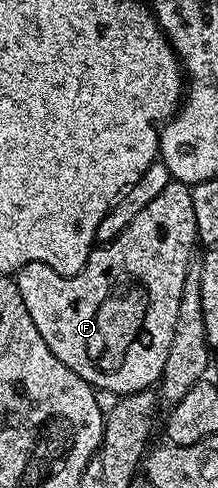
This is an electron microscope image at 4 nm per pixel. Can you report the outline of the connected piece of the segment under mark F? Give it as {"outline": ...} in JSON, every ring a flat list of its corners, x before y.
{"outline":[[172,181,168,185,164,185,163,191,151,203,144,205,144,209,140,209,140,213,136,213,136,217,132,217,130,224,115,239,111,239,109,243,95,246,94,250,90,252,84,269,78,275,66,279,63,275,57,275,48,265,29,263,17,271,16,282,20,289,20,297,24,297,28,317,32,317,32,321,36,321,36,329,40,329,40,337,44,337,48,349,52,349,52,353,56,353,56,357,60,357,60,361,64,361,64,365,68,365,68,369,72,369,72,373,79,375,84,382,89,383,99,392,111,391,111,396,114,397,135,395,138,391,153,388,159,382,164,363,168,358,168,351,172,346,172,333,176,326,177,310,180,306,181,293,184,290,185,275,192,266,190,254,193,253,197,243,198,230,196,229,196,212,192,210,192,190,185,183]]}

